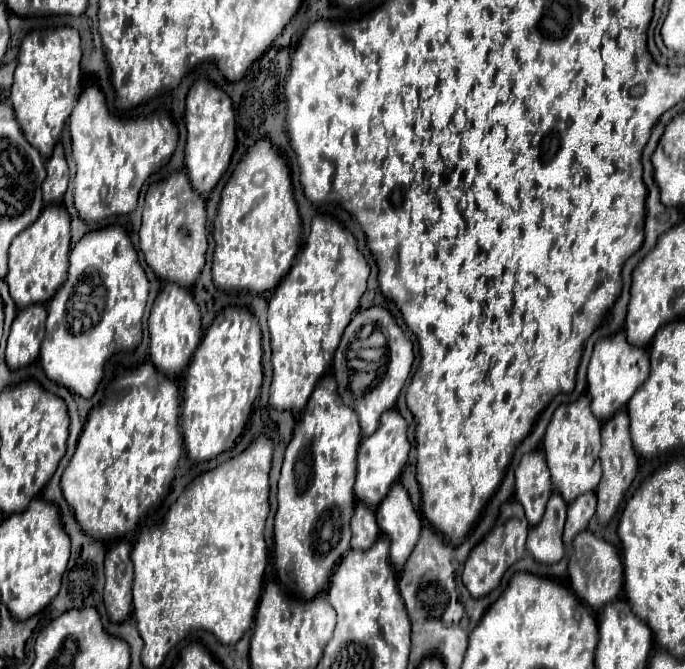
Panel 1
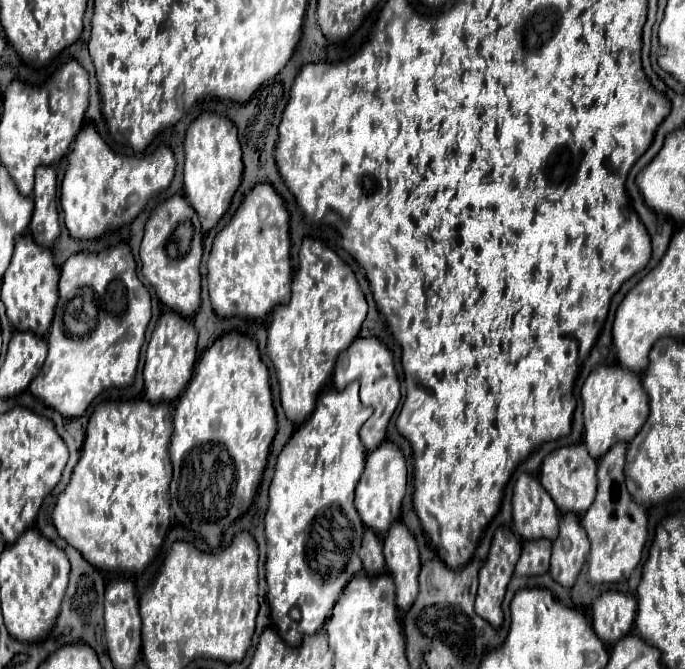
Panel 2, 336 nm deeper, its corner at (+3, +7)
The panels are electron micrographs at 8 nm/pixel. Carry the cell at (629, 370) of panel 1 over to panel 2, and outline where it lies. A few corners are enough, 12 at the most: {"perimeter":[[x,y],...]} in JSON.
{"perimeter":[[593,369],[581,389],[593,459],[629,443],[649,417],[641,379]]}

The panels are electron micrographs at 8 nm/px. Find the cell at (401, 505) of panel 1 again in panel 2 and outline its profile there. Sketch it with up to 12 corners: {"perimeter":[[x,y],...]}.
{"perimeter":[[397,521],[385,541],[385,563],[395,579],[397,607],[417,599],[419,549]]}

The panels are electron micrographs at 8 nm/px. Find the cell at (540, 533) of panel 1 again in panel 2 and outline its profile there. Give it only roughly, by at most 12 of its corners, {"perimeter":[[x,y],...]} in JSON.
{"perimeter":[[525,541],[519,577],[549,571],[551,541]]}

